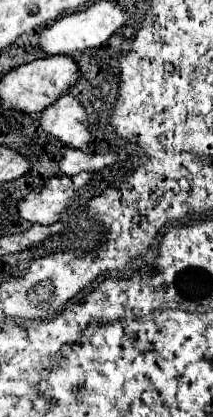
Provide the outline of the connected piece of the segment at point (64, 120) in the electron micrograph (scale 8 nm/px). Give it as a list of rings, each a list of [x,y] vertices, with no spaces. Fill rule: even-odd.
[[[61,94],[47,110],[39,112],[37,128],[71,148],[83,148],[91,142],[85,110],[69,94]]]

